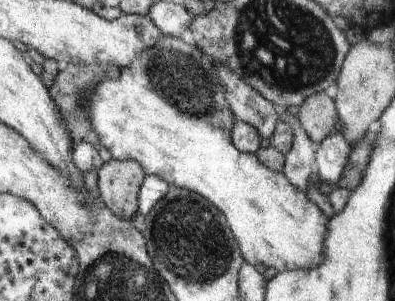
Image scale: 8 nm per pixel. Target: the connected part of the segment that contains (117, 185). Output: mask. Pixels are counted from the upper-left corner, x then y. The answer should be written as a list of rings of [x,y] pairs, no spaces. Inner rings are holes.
[[[110,159],[98,170],[96,193],[118,218],[133,221],[139,212],[139,192],[146,174],[135,160]]]

